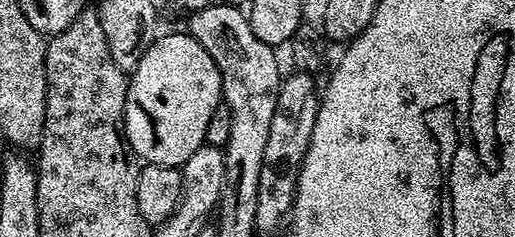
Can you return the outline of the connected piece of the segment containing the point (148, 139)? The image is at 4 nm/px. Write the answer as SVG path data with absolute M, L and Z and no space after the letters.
M183 30L162 36L145 49L130 73L121 131L140 161L179 168L205 143L209 118L221 107L223 83L201 42Z

